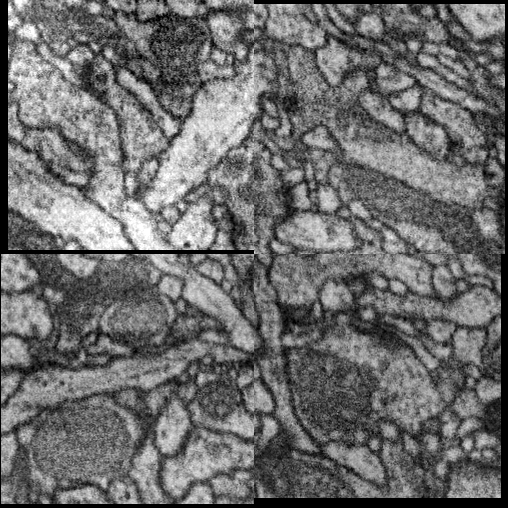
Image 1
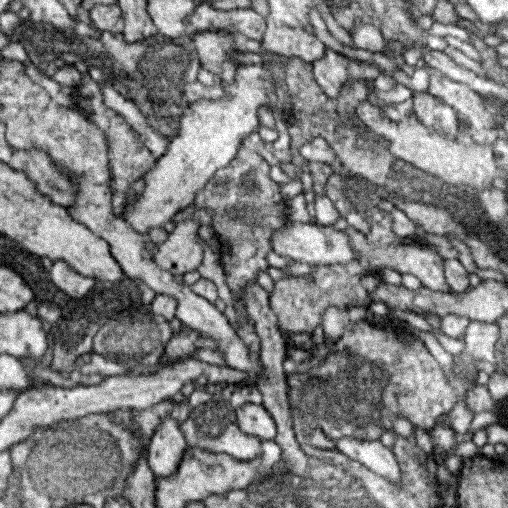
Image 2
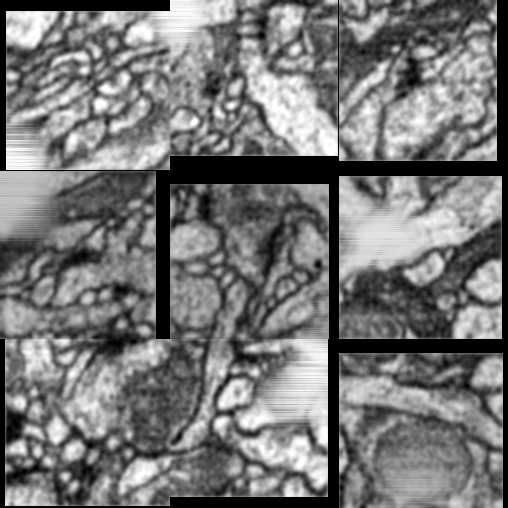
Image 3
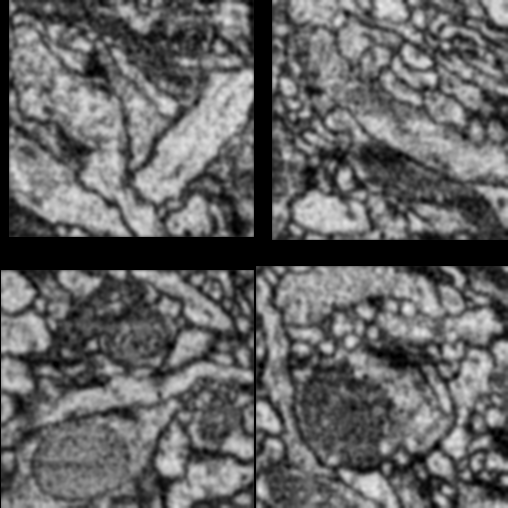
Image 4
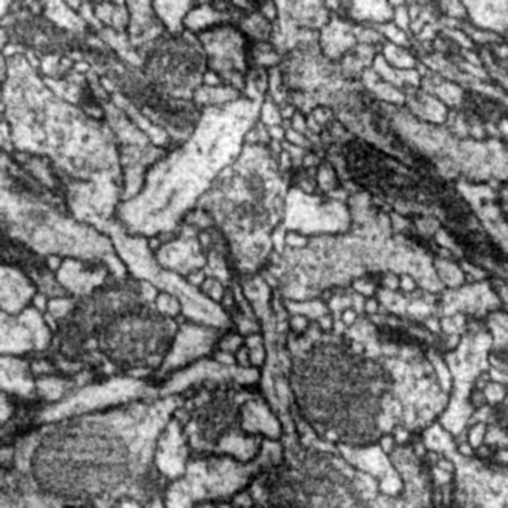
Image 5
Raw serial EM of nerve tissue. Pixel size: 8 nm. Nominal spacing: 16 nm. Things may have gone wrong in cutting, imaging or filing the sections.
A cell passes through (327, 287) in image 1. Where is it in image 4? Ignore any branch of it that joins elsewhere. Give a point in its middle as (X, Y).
(354, 409)

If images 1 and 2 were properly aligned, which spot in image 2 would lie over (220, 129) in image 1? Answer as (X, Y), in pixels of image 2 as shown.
(208, 149)

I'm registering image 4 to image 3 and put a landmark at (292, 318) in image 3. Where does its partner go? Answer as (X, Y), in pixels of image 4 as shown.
(206, 320)

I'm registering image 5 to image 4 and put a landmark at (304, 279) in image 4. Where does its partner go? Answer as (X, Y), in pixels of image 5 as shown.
(303, 254)

